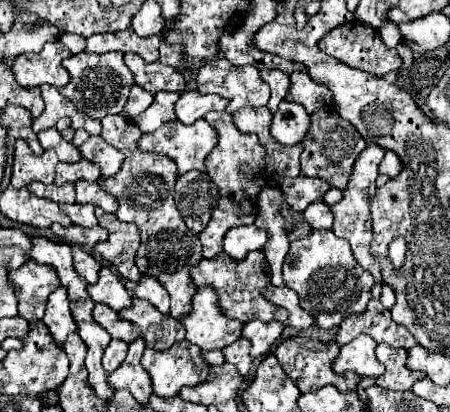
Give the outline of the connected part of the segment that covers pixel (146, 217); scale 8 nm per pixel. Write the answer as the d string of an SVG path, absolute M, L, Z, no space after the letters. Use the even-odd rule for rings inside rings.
M107 115L101 119L101 137L125 153L125 161L121 169L107 179L99 179L97 183L101 189L111 193L117 199L117 217L119 221L131 221L141 231L141 245L135 257L135 263L143 275L155 277L171 295L171 315L177 319L191 311L191 297L195 295L197 285L189 277L189 269L199 263L201 243L199 237L185 225L175 199L175 181L177 181L177 167L169 157L161 157L157 153L141 153L137 149L137 137L141 131L125 119L123 115Z

